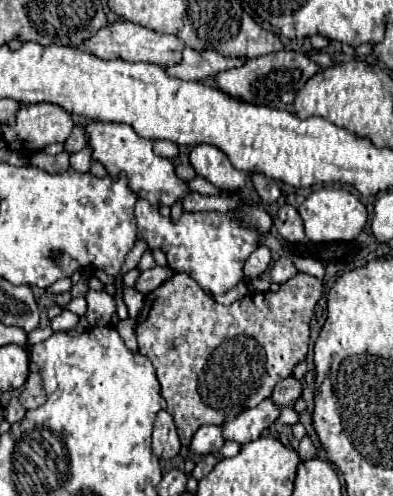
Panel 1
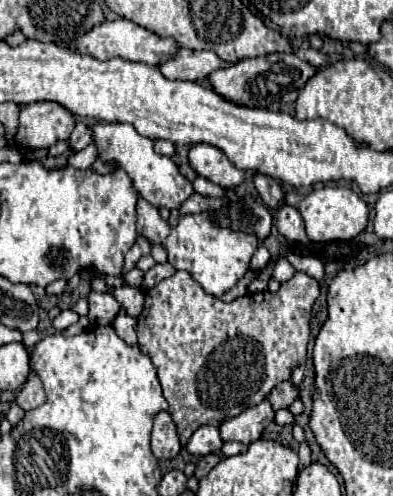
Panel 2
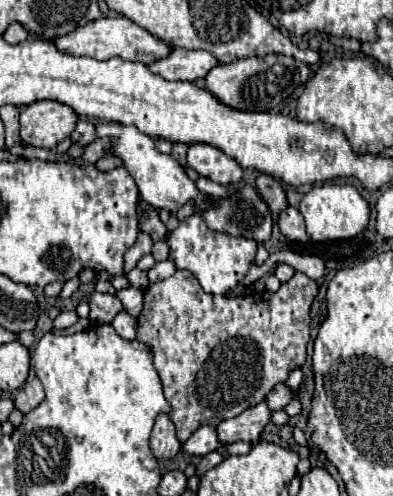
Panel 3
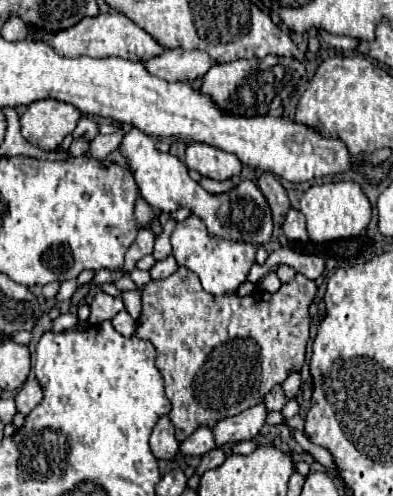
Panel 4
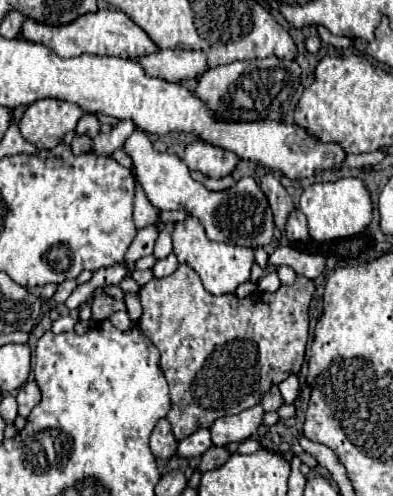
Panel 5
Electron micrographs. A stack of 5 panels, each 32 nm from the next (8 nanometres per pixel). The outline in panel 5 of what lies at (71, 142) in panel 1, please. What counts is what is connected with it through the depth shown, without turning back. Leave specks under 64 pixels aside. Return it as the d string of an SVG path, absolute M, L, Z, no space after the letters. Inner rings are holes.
M84 114L84 116L78 120L78 126L76 126L74 132L76 132L78 136L80 136L80 134L86 134L86 136L94 138L94 136L100 132L100 122L98 122L98 118L96 118L94 114Z

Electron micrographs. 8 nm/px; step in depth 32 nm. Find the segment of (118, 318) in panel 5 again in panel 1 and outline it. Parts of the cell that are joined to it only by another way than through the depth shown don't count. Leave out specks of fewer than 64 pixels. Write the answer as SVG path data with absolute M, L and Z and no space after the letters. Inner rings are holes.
M132 318L120 320L120 322L116 324L116 330L118 330L118 334L122 336L124 344L130 348L130 352L136 354L136 352L138 352L138 344L136 344L136 336L134 336L134 320L132 320Z

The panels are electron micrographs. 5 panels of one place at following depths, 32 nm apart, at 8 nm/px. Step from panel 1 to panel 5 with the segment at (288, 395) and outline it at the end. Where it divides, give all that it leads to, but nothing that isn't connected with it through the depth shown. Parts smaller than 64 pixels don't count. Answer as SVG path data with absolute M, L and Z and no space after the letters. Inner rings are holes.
M270 388L270 392L264 394L262 406L264 406L266 412L270 412L270 410L278 410L282 404L284 404L284 400L282 400L282 394L280 394L278 388Z

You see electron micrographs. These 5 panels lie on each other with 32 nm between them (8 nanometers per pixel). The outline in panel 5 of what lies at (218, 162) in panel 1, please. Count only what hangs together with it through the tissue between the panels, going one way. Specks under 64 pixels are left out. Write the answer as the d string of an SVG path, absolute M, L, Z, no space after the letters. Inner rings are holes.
M192 142L186 146L184 164L208 178L224 178L236 170L238 156L206 142Z

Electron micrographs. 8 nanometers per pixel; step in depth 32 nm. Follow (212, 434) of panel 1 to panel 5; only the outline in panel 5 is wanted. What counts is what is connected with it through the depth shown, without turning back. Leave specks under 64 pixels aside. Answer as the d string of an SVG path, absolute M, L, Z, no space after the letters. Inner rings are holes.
M198 428L192 436L188 436L188 440L178 442L178 456L184 456L184 458L202 456L212 446L214 444L212 444L212 438L210 438L210 430Z

